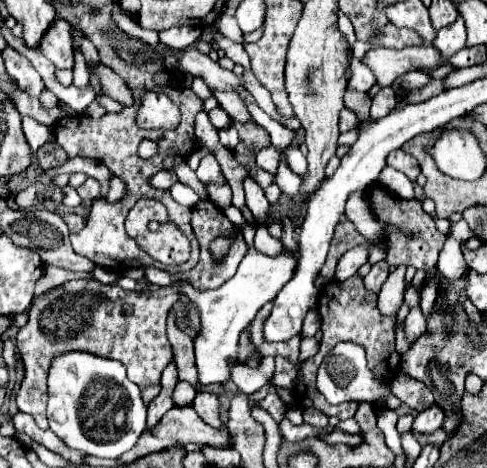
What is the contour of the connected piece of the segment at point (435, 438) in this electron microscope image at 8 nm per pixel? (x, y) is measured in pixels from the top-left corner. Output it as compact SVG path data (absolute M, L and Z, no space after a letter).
M440 428L429 436L420 436L418 433L412 431L412 435L418 439L418 443L420 443L422 447L427 444L441 446L446 440L452 438L454 433L456 433L456 431L448 434L444 429Z

